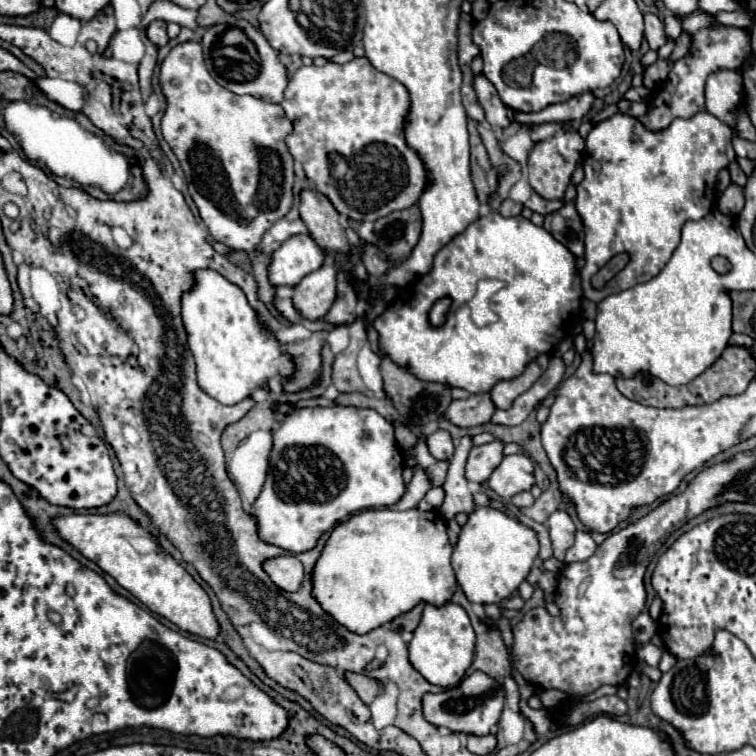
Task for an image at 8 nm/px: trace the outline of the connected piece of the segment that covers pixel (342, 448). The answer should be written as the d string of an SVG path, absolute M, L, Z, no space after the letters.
M331 406L331 408L299 408L287 414L273 430L273 446L269 454L267 478L261 494L253 502L257 536L287 552L299 554L311 550L323 532L329 532L339 520L367 508L387 508L399 502L405 492L401 478L403 452L393 436L393 424L369 408Z

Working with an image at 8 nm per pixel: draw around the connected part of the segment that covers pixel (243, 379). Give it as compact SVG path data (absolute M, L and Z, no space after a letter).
M213 270L193 272L193 286L181 294L181 318L187 330L187 346L197 366L197 384L211 398L223 404L235 404L275 374L293 374L291 358L279 350L279 342L259 322L243 290L221 274Z

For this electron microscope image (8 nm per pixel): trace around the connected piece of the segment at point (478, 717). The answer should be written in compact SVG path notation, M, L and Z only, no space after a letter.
M473 672L471 676L461 680L459 686L447 688L439 694L425 694L421 700L423 716L427 722L449 728L451 732L465 732L465 734L475 734L475 736L489 734L491 726L495 726L499 722L503 702L505 702L503 686L499 682L495 682L495 678L491 678L483 672Z

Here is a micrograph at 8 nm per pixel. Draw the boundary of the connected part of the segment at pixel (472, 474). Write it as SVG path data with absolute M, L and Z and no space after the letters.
M491 442L485 446L471 448L467 466L465 466L465 478L469 482L485 484L487 478L491 476L491 470L501 462L503 458L503 442Z

